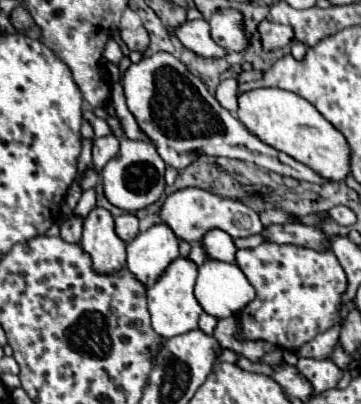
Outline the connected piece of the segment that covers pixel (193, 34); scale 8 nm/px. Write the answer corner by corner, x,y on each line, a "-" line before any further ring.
196,19
190,23
184,23
182,27
176,29
176,37
180,39
180,43
194,51
200,57
206,59
222,59
226,57
226,49
220,47
212,37
210,37
210,27
204,19

